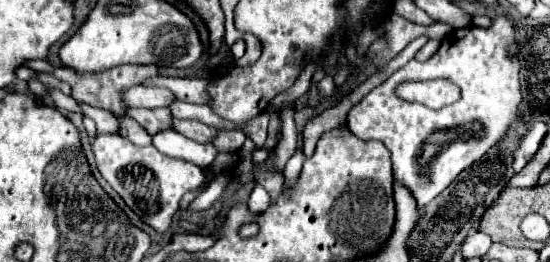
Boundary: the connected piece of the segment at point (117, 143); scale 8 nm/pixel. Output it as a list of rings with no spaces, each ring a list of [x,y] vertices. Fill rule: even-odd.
[[[101,134],[93,140],[97,168],[125,204],[157,232],[165,232],[173,214],[179,210],[179,200],[185,192],[203,184],[203,168],[185,160],[167,160],[155,146],[139,148],[119,134]]]

